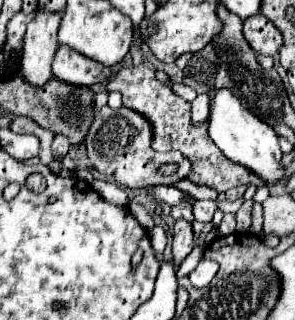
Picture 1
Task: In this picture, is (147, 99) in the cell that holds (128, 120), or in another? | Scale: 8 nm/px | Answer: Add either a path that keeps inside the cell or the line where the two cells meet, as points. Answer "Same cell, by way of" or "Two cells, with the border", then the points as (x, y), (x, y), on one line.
Two cells, with the border (122, 106), (133, 109), (136, 113), (141, 113), (150, 122), (153, 129), (151, 146), (153, 146), (154, 151), (170, 152), (175, 150)

